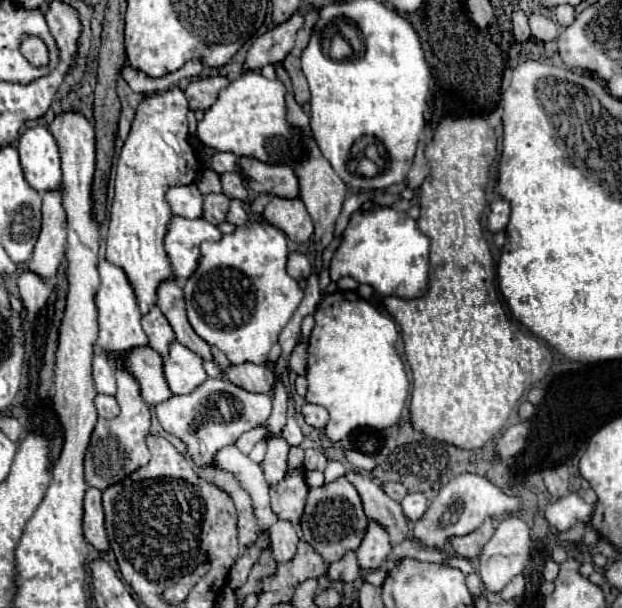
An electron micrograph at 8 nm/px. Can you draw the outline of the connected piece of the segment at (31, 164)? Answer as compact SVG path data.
M32 127L18 139L20 163L28 185L38 193L60 187L60 155L54 137L46 127Z

